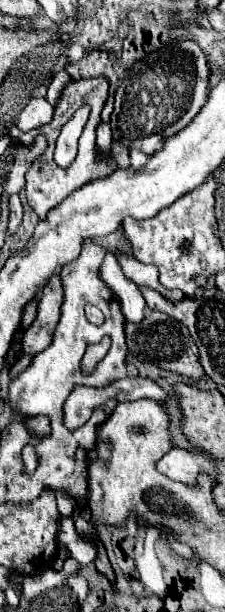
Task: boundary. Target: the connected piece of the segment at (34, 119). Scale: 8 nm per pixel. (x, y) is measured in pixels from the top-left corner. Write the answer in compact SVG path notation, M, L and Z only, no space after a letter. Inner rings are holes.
M31 98L29 104L19 112L17 126L21 130L41 128L51 120L51 116L53 116L53 106L47 102L47 98Z

